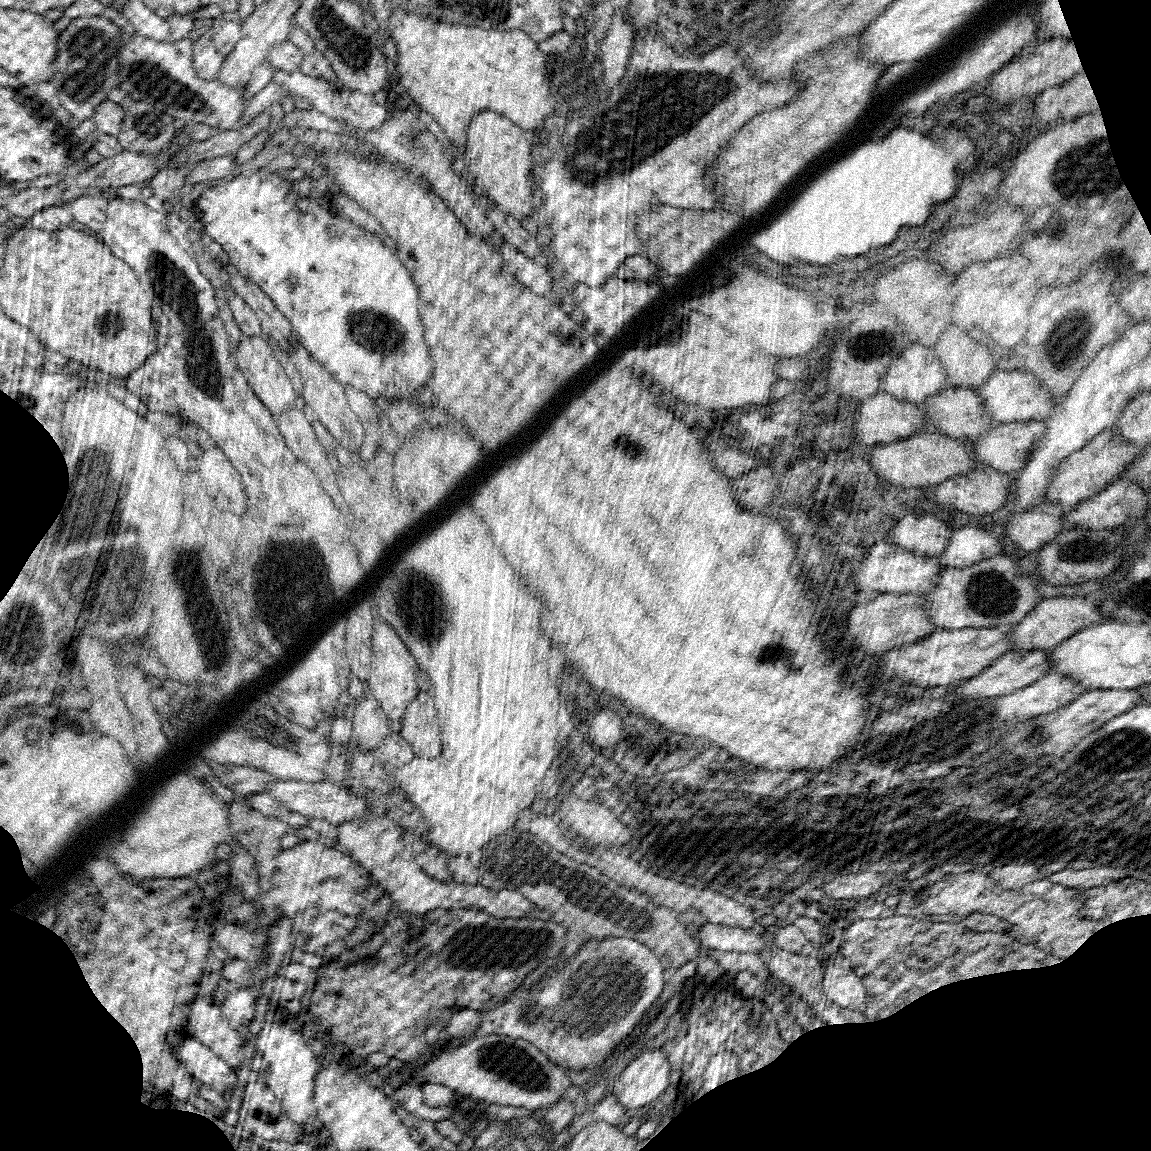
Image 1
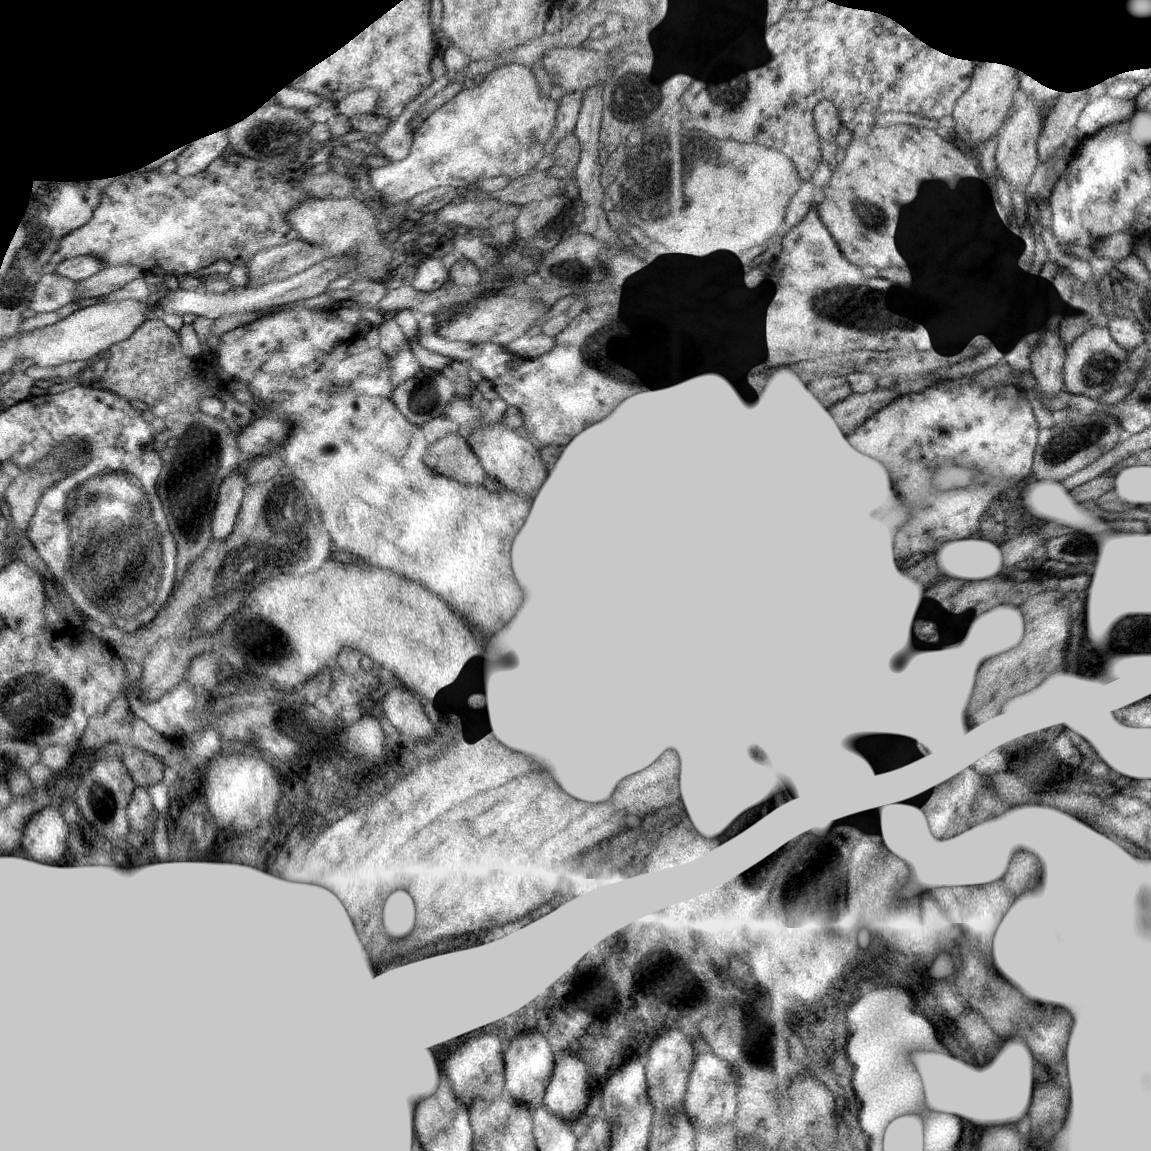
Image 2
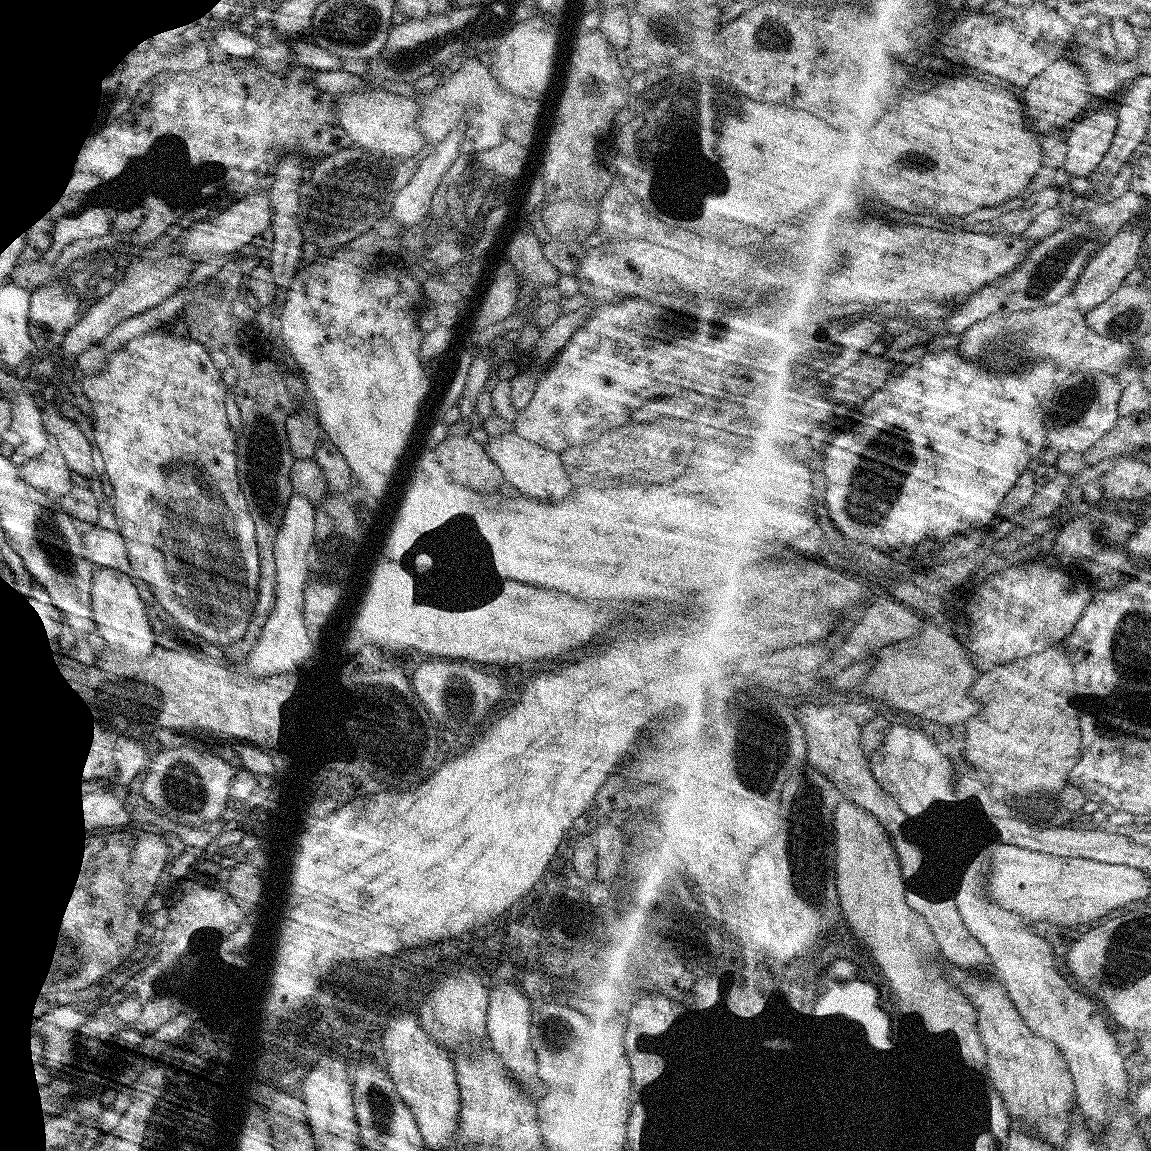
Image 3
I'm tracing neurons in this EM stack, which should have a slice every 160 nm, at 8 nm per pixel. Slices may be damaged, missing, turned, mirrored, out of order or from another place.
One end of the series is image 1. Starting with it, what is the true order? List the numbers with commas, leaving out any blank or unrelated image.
1, 2, 3

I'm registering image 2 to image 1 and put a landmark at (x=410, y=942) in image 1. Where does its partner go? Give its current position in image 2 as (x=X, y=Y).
(x=221, y=395)

